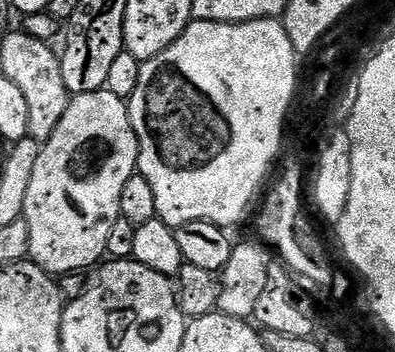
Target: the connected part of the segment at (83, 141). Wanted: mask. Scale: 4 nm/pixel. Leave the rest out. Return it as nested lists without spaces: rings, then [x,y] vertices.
[[[106,89],[74,96],[68,102],[67,108],[65,109],[65,117],[61,117],[57,129],[53,129],[51,136],[40,146],[37,165],[33,165],[33,177],[29,177],[29,193],[25,193],[25,205],[23,206],[21,218],[28,223],[30,262],[36,263],[37,266],[45,269],[53,277],[62,277],[72,273],[83,273],[86,267],[92,266],[91,268],[94,268],[104,258],[111,230],[114,229],[115,223],[121,219],[121,195],[125,190],[126,182],[137,174],[138,165],[139,142],[137,141],[137,133],[131,124],[131,112],[125,100]]]

